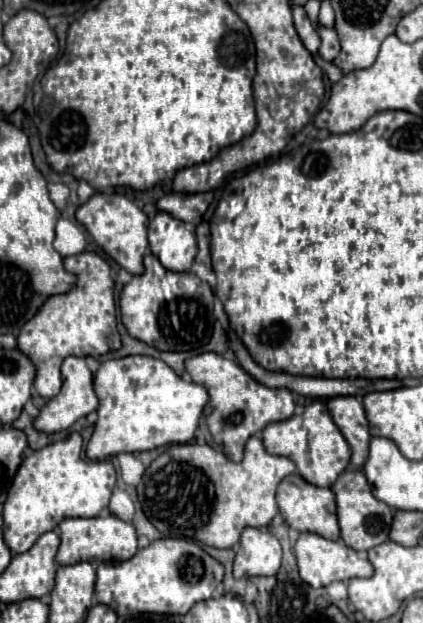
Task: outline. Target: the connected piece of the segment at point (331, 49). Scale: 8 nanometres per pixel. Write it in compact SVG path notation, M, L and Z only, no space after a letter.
M316 24L316 30L318 30L318 36L320 36L320 40L322 40L320 50L318 50L318 56L320 56L322 60L332 62L332 60L338 56L338 52L340 52L338 36L336 36L334 28L328 28L328 26L324 26L324 24Z

